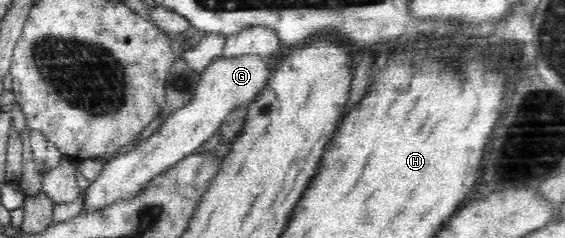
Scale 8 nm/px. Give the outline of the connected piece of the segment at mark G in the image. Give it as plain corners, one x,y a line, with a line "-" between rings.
253,24
228,35
222,54
213,58
202,69
194,96
189,100
189,103
170,113
157,133
139,142
135,147
119,153
104,165
97,179
90,182
89,187
83,193
84,202
82,211
100,210
115,200
138,194
145,187
145,184
148,184
153,178
156,178
165,170
177,165
177,162
198,151
205,141
216,135
216,132
223,125
225,118
234,109
237,109
241,105
249,104
255,99
260,89
264,86
266,79
270,76
266,60
277,53
279,43
279,32
271,26
267,26
267,24

